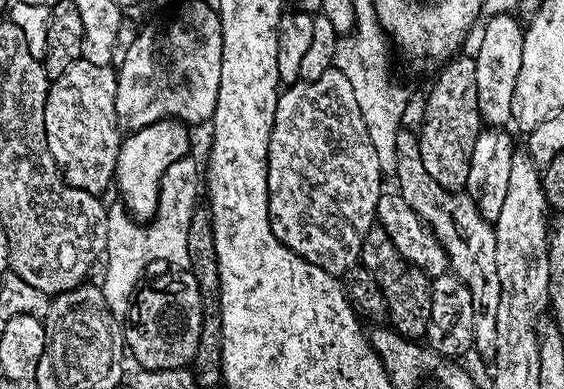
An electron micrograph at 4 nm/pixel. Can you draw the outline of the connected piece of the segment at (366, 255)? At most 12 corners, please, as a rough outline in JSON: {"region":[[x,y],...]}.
{"region":[[379,225],[362,241],[359,264],[372,272],[392,330],[423,340],[432,279]]}

